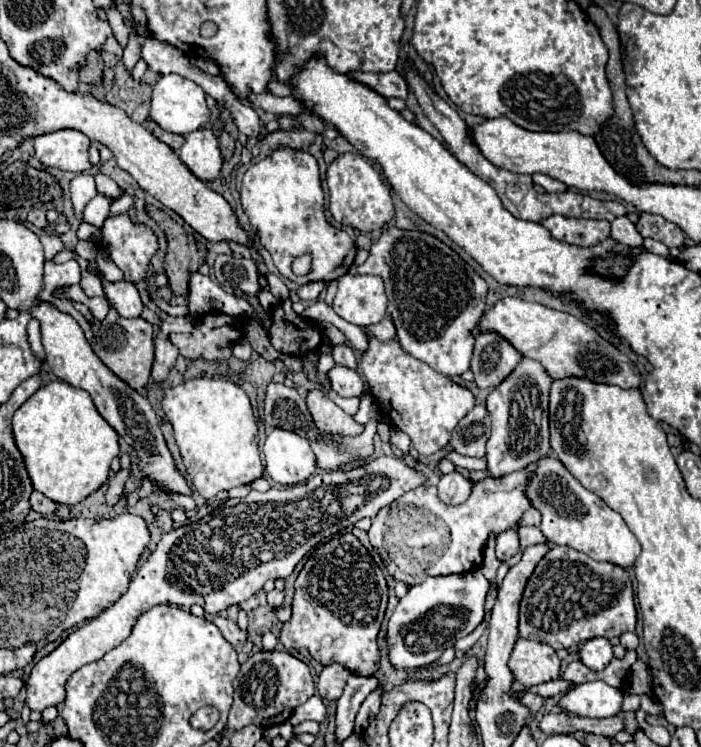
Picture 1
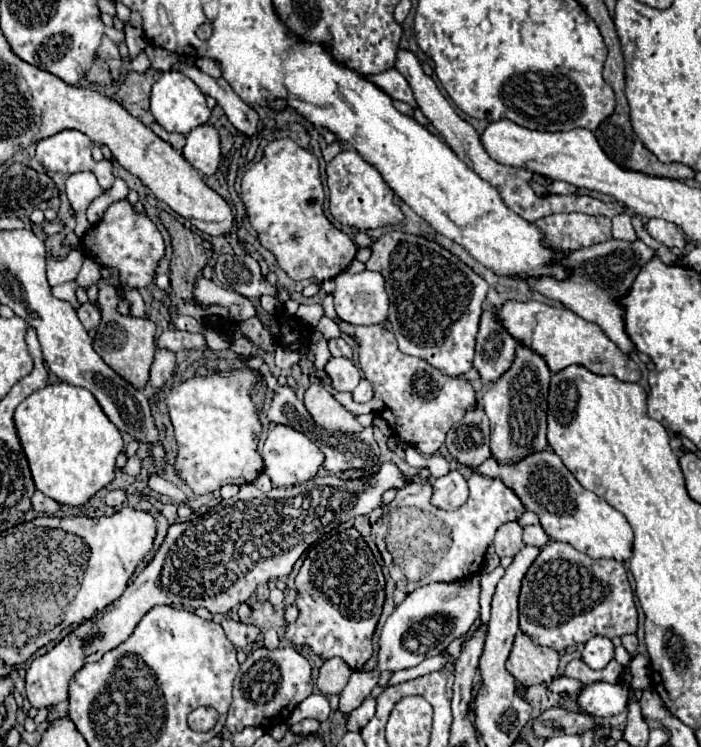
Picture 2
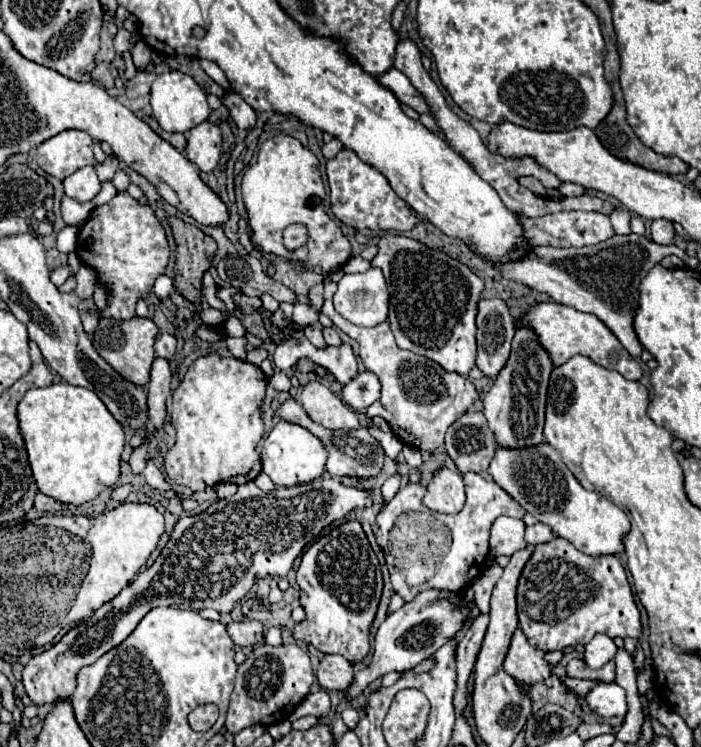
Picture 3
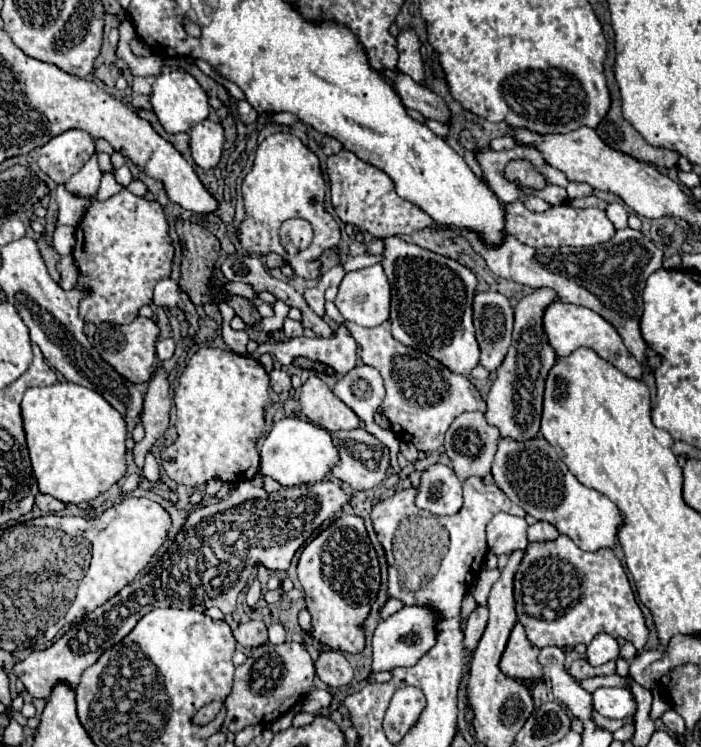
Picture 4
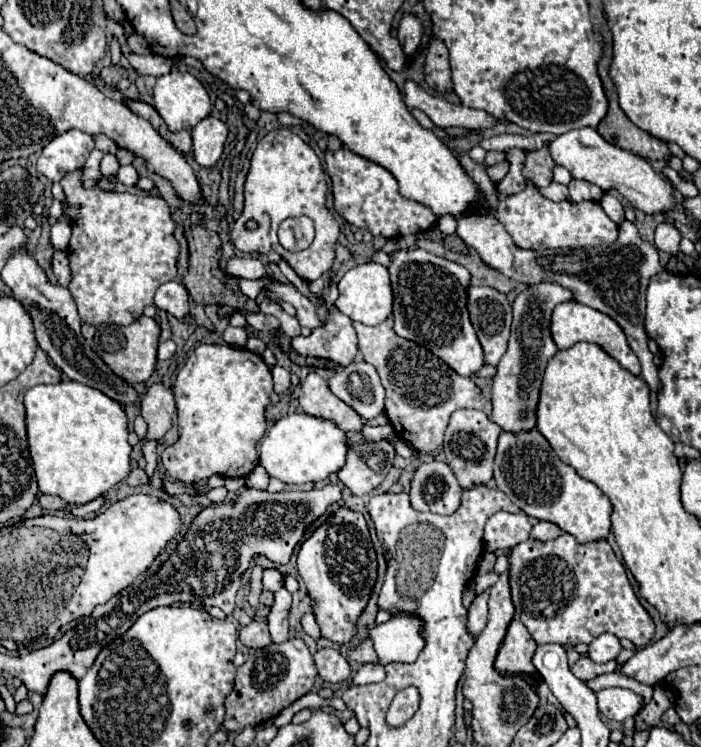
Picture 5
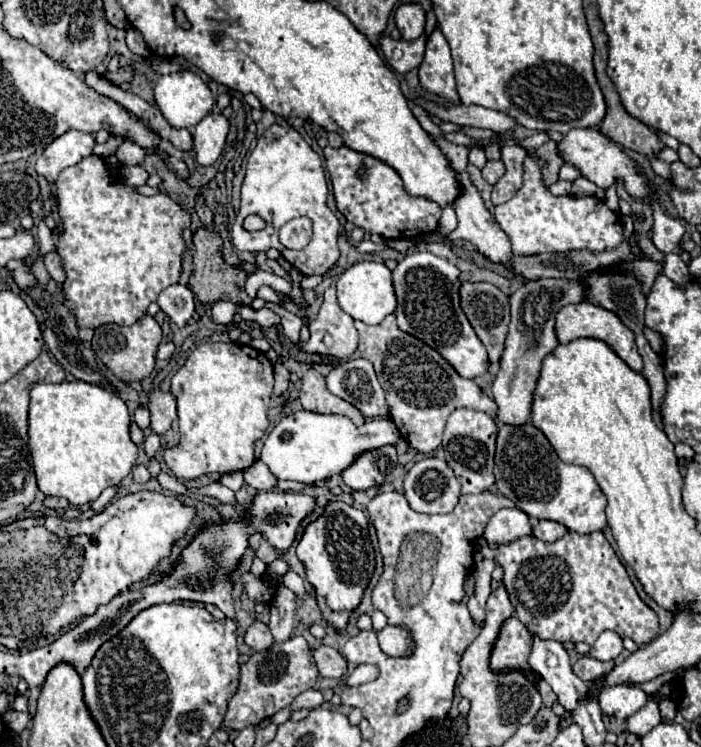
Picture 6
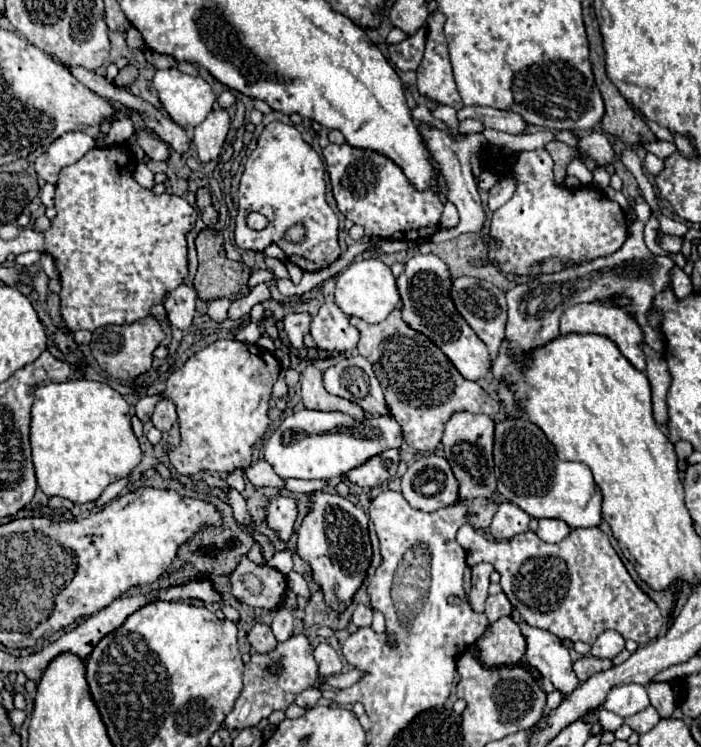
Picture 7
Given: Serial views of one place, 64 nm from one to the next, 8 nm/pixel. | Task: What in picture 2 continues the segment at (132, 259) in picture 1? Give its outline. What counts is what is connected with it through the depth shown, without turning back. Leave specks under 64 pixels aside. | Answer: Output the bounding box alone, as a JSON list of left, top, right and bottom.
[82,198,164,288]

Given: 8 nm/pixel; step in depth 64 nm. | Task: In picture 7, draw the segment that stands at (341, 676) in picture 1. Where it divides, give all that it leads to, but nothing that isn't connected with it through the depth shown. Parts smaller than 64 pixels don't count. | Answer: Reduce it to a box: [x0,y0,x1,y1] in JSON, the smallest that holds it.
[314,642,342,676]

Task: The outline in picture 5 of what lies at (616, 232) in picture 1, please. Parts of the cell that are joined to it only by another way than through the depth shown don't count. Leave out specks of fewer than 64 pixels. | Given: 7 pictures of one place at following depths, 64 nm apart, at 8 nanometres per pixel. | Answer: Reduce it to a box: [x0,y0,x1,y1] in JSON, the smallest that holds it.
[600,192,624,224]

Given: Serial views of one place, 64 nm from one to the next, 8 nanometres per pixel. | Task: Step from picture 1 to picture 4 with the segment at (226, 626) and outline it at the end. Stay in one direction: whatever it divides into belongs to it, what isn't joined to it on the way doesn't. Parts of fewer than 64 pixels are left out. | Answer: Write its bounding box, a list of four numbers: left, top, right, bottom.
[234,620,268,648]

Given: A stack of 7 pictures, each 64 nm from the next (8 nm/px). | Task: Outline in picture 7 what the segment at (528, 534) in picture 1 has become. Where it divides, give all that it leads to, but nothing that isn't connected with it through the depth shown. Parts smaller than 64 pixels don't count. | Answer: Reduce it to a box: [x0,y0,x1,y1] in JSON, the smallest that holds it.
[536,518,572,542]

